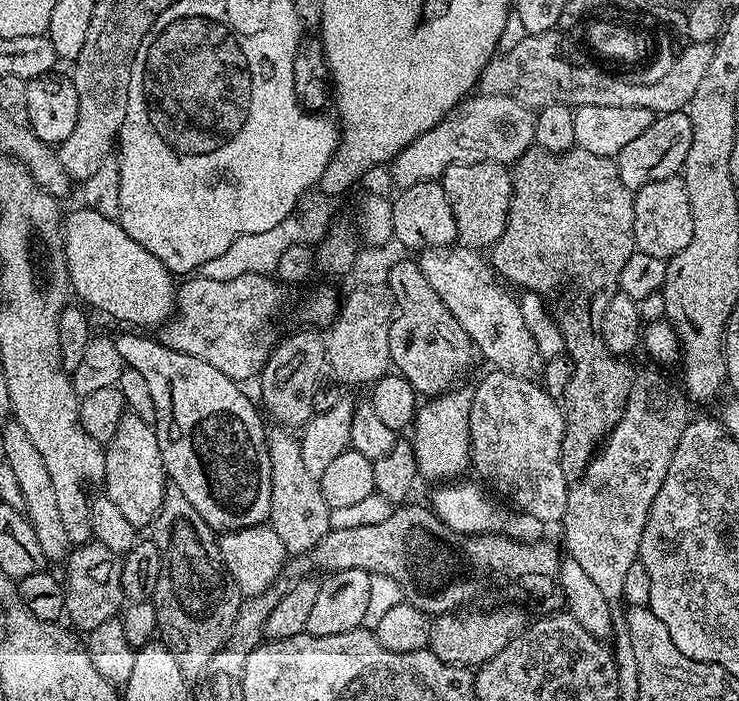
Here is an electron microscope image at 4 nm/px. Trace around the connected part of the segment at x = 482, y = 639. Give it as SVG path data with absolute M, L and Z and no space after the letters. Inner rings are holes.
M504 606L501 612L476 612L473 616L468 614L445 614L437 616L432 622L432 633L428 639L428 648L438 658L442 658L444 664L459 664L461 666L479 666L485 664L490 658L494 658L502 650L506 650L509 642L516 637L519 632L524 631L526 619L519 612L519 607Z

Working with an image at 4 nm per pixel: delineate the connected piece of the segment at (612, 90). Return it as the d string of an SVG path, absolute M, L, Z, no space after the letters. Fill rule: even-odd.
M555 31L526 35L514 50L497 55L484 67L479 91L485 96L509 96L533 110L548 104L566 104L573 110L582 106L630 106L650 110L653 114L679 112L687 109L690 98L694 98L694 90L702 83L702 74L706 74L706 66L710 66L713 50L712 44L689 43L688 48L679 49L670 70L658 82L639 84L600 68L563 60L560 57L561 37L556 35Z

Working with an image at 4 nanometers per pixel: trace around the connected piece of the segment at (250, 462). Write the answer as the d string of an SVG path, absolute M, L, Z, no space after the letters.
M132 330L124 331L128 332L115 337L118 354L122 354L127 367L142 374L147 388L150 389L150 395L154 397L154 427L167 479L180 487L190 506L194 506L194 510L202 514L204 521L213 530L235 530L268 524L272 493L270 454L266 423L260 417L262 412L257 401L252 401L240 389L243 387L237 381L222 374L222 370L215 366L210 366L210 362L202 362L202 358L194 358L194 354L170 350L159 339L152 337L151 340L148 336L135 336L132 333L135 331Z

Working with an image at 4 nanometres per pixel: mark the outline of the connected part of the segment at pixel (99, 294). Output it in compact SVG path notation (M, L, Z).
M80 206L77 212L69 216L67 213L62 231L73 293L81 296L89 309L97 308L116 320L125 320L128 326L145 324L155 329L172 319L177 289L177 285L172 284L173 273L164 268L154 254L138 246L113 217L104 216L95 208Z

